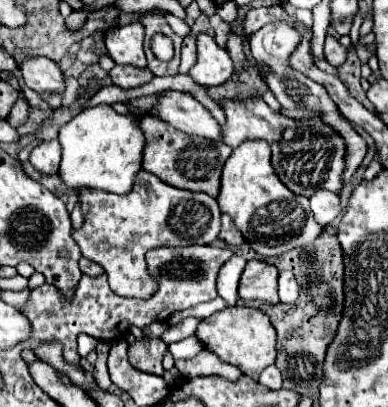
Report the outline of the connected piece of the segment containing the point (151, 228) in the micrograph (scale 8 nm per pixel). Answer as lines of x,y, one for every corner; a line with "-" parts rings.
145,170
139,172
131,194
119,196
81,188
79,202
83,224
73,228
71,236
81,248
81,256
97,262
105,270
111,290
123,298
151,298
157,292
157,280
147,272
147,250
211,244
221,230
221,210
215,198
173,188

